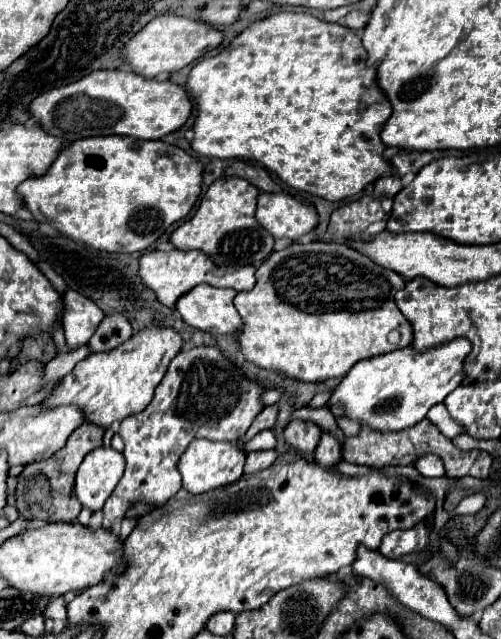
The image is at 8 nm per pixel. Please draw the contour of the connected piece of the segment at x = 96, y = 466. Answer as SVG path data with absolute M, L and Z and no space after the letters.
M98 447L90 451L76 473L76 497L78 501L98 511L112 495L124 473L124 457L112 447Z

